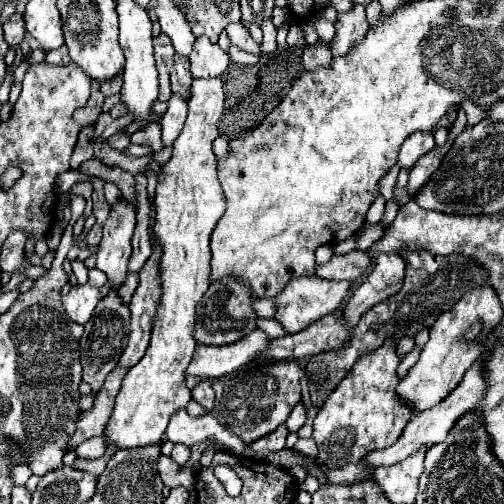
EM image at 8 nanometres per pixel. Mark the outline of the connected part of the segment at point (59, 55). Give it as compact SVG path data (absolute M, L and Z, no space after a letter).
M63 45L59 49L53 50L53 52L47 52L47 54L45 54L45 60L51 62L53 65L67 65L69 63L67 46Z

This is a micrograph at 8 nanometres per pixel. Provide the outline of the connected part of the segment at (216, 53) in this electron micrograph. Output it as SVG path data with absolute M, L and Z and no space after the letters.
M199 38L191 56L191 74L193 78L209 78L221 74L229 66L229 56L219 48L219 44L211 44L209 40Z

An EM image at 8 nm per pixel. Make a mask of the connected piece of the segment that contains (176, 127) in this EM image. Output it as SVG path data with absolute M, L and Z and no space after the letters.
M171 96L169 98L169 110L161 118L161 130L163 130L163 144L171 146L175 138L181 134L181 128L187 118L187 100L181 96Z

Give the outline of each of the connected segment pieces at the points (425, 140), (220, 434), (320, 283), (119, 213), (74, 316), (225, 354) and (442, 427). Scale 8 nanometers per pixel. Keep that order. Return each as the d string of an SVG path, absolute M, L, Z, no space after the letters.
M413 132L401 146L399 150L399 158L397 158L397 164L405 170L411 170L417 160L421 156L425 156L427 152L431 152L435 146L433 142L433 134L431 132Z
M183 408L177 414L171 416L171 422L169 422L165 434L171 442L183 442L187 446L191 446L195 442L201 442L201 440L215 438L217 442L221 442L229 448L235 448L237 454L241 454L243 444L245 444L237 436L229 434L211 414L203 414L203 416L193 418Z
M317 274L291 280L285 286L285 290L281 294L277 294L277 298L275 298L275 302L277 302L275 320L279 320L287 332L299 332L299 330L307 328L309 324L313 324L315 320L319 320L321 316L335 312L339 308L339 304L347 298L349 288L351 288L349 280L327 280L327 278L319 278Z
M119 198L111 206L109 220L103 226L103 238L97 252L97 268L107 274L117 290L127 274L131 256L131 236L135 228L135 208L125 198Z
M91 284L73 286L71 292L63 296L63 308L71 320L85 324L91 318L99 300L101 300L101 288Z
M253 330L249 336L225 346L209 346L199 344L197 352L187 368L187 374L195 374L199 378L221 378L239 366L253 360L253 356L263 354L269 348L271 336L263 330Z
M485 354L465 372L461 384L457 384L457 388L455 388L445 400L441 400L441 404L437 404L437 406L433 406L433 408L423 410L421 414L417 414L417 416L405 426L403 434L399 436L399 440L397 440L393 446L383 448L383 450L373 450L373 452L369 452L369 454L363 458L363 462L369 464L369 466L375 466L375 468L377 468L377 466L393 466L393 464L405 460L407 456L411 456L413 452L417 452L417 450L423 448L423 446L433 446L433 444L443 442L445 436L447 436L447 432L451 430L451 426L453 426L465 412L477 408L477 404L479 404L479 402L483 400L483 396L487 394L487 382L485 382L485 374L483 374L483 358L485 358Z

